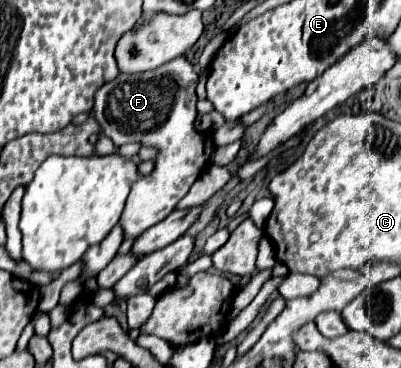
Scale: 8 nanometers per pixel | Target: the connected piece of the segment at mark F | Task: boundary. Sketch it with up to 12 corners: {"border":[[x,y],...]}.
{"border":[[185,57],[119,73],[95,93],[115,145],[157,149],[121,217],[130,252],[175,209],[231,177],[195,129],[199,75]]}

